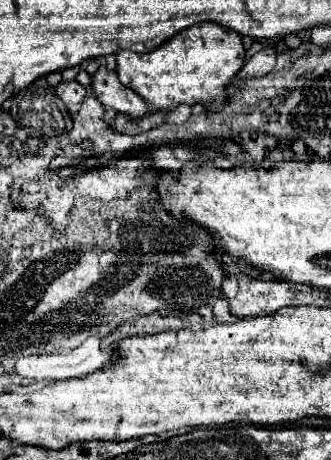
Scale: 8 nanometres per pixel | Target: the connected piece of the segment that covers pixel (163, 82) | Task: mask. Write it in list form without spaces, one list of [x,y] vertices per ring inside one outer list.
[[[203,22],[181,30],[153,52],[147,52],[145,60],[131,50],[117,50],[115,58],[119,80],[143,100],[155,104],[157,110],[173,110],[179,104],[195,102],[219,110],[225,100],[225,86],[233,82],[245,62],[245,48],[237,32],[213,22]]]

